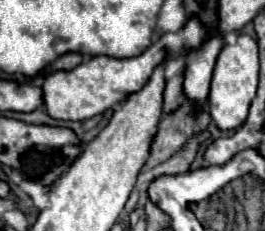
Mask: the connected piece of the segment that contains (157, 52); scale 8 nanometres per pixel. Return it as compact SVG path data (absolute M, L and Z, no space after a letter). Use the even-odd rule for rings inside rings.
M191 18L177 34L161 34L155 42L135 58L109 58L109 56L93 56L89 62L75 66L73 70L55 70L45 76L41 86L43 90L43 106L45 112L55 120L87 120L95 114L105 112L107 108L125 100L127 94L141 90L153 68L163 62L171 54L185 54L189 48L195 48L205 40L205 28L197 18Z

